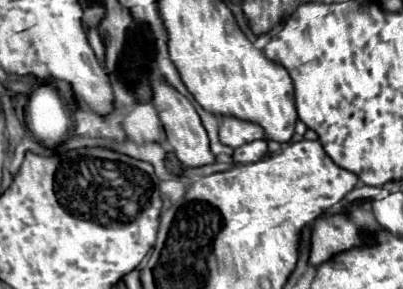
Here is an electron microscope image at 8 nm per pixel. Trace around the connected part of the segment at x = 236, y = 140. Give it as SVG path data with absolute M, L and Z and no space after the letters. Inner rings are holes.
M223 117L221 119L221 127L219 127L219 139L223 145L229 147L239 147L245 143L251 143L255 139L263 139L265 131L261 125L251 123L251 121L243 121L237 117Z

